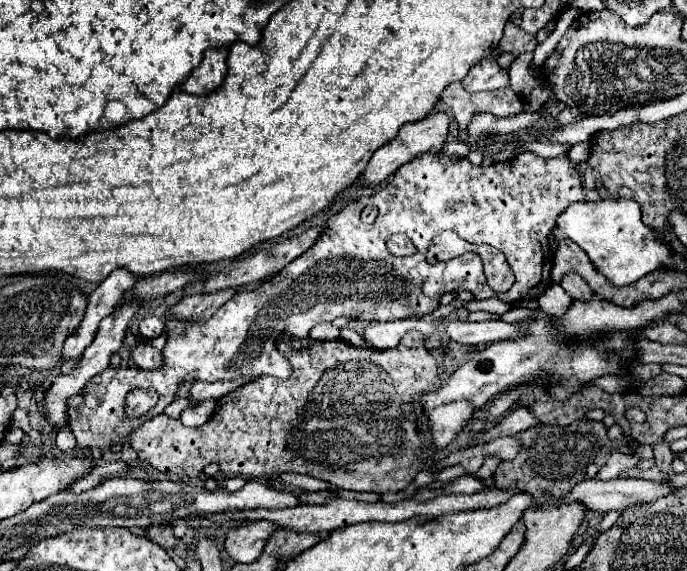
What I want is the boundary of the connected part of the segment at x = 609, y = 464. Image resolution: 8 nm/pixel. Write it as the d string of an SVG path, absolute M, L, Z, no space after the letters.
M615 450L615 452L609 456L609 460L605 462L605 466L597 472L595 478L597 478L597 480L613 480L613 478L619 476L619 472L633 468L639 461L640 458L636 454L625 455Z

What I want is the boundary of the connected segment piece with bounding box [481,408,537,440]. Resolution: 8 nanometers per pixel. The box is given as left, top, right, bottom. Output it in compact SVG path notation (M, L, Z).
M517 408L509 412L497 426L493 426L487 432L481 432L483 440L495 440L499 436L515 436L527 428L533 428L537 424L537 418L527 408Z

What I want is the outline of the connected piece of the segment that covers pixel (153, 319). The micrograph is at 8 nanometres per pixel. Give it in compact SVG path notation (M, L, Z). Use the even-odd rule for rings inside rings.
M149 316L149 318L143 318L141 320L139 332L141 332L143 338L149 338L151 340L151 338L157 338L157 336L161 336L165 332L165 324L157 316Z

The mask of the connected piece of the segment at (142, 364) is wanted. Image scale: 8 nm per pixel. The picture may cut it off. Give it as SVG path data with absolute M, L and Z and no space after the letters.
M145 342L131 346L131 358L139 368L145 368L145 370L157 368L161 364L161 352Z

